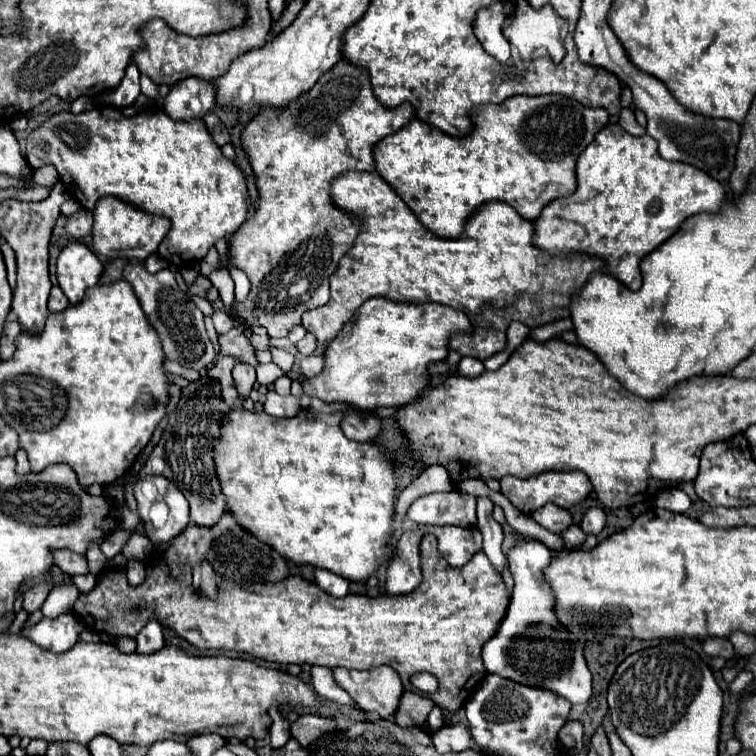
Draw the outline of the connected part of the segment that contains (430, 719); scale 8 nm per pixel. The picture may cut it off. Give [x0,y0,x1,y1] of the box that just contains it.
[426,706,444,732]

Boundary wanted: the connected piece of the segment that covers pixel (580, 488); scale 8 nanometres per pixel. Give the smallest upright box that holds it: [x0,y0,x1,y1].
[500,471,592,515]

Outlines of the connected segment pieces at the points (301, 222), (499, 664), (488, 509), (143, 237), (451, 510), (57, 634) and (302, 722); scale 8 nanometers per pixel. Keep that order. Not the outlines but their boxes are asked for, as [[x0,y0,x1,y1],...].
[[230,59,416,337],[482,541,592,705],[478,497,506,573],[92,197,170,261],[408,491,476,527],[22,613,84,653],[290,715,334,745]]

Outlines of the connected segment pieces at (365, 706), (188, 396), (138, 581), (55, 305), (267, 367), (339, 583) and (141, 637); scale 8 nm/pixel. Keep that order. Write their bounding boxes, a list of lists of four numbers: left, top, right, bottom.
[[332,667,402,717],[142,375,226,527],[126,561,146,585],[48,287,68,313],[256,361,284,387],[314,569,348,597],[136,621,164,653]]

